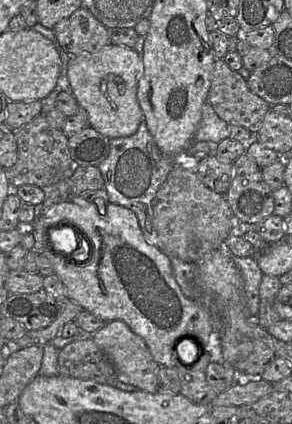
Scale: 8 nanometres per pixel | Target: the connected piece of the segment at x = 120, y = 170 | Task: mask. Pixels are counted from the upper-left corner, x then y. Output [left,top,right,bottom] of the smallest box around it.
[97,119,174,251]

